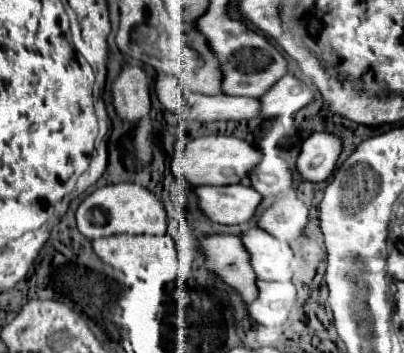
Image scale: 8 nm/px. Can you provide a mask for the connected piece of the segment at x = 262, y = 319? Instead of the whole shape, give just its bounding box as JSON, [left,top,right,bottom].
[247,281,295,327]

